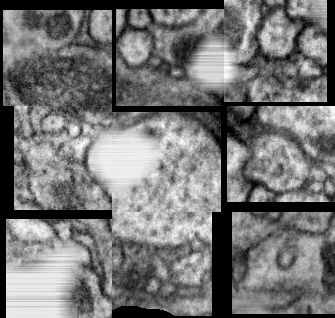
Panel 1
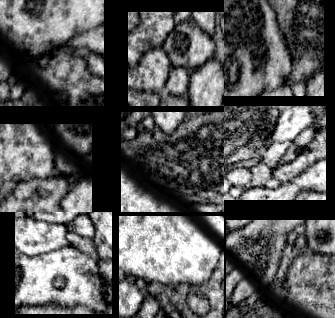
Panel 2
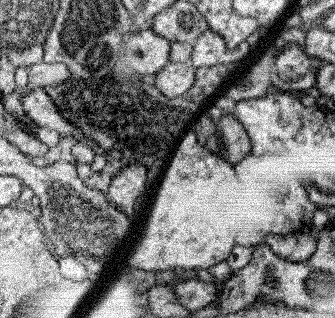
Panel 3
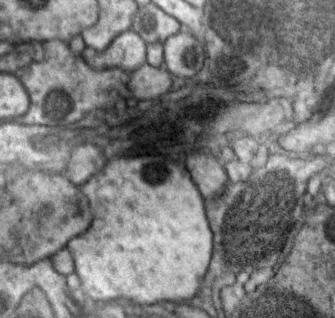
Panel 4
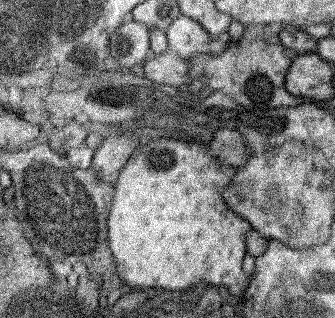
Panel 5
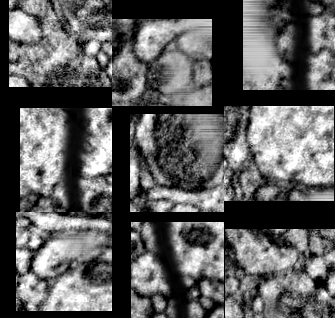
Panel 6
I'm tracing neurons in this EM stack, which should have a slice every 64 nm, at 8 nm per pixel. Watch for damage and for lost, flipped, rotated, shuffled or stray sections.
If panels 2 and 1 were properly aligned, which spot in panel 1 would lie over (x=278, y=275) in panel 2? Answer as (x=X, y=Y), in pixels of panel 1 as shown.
(x=28, y=197)

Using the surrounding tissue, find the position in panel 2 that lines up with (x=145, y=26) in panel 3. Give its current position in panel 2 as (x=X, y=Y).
(x=215, y=57)

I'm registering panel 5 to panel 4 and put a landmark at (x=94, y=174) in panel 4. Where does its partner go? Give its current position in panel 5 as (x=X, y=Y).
(x=223, y=158)

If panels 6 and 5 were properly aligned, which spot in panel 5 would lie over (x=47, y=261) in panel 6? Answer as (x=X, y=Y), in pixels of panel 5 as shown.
(x=109, y=153)

